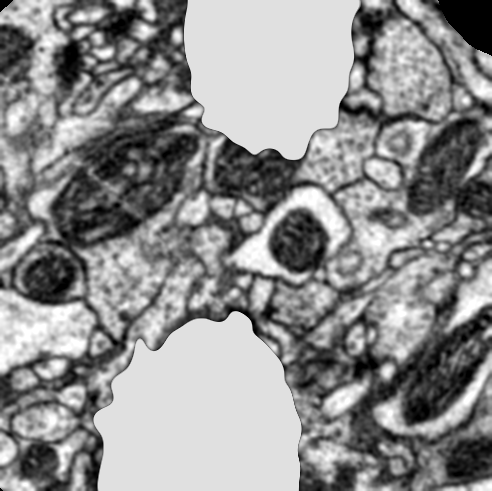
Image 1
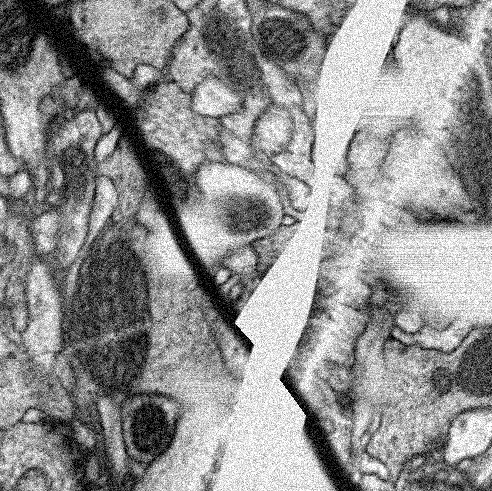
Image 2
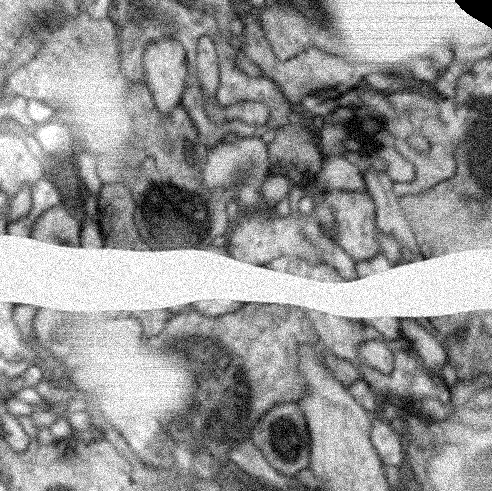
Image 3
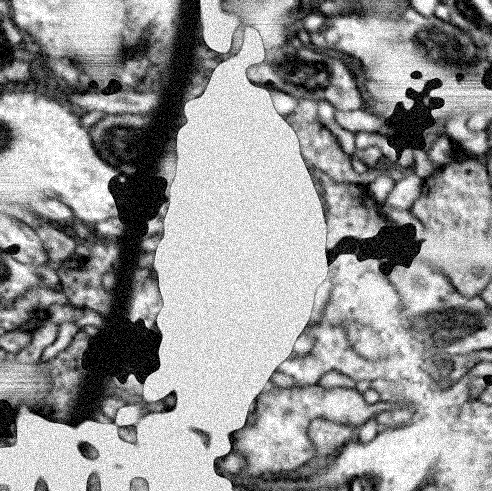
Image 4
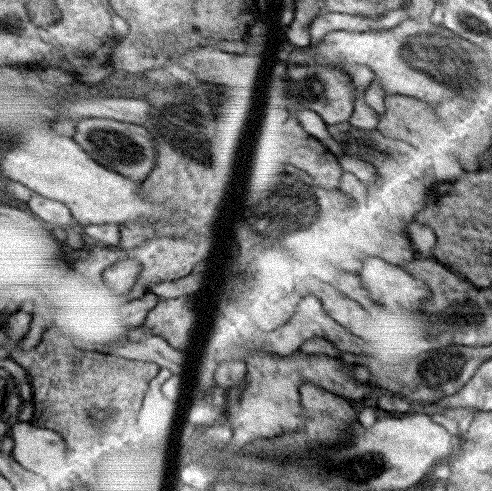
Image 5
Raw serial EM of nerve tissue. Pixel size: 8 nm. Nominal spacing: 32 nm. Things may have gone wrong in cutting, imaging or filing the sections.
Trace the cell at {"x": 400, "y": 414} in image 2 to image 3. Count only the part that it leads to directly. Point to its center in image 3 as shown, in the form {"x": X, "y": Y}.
{"x": 466, "y": 222}

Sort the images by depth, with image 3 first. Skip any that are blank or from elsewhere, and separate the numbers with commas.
3, 5, 2, 4, 1

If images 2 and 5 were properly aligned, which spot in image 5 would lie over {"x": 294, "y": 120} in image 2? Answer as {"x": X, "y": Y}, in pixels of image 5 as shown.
{"x": 362, "y": 339}

